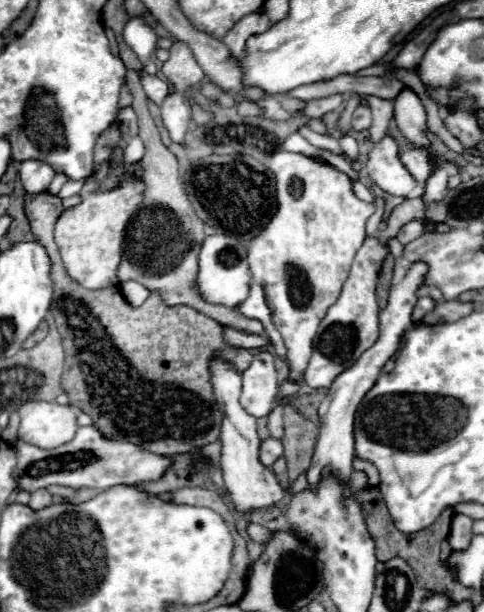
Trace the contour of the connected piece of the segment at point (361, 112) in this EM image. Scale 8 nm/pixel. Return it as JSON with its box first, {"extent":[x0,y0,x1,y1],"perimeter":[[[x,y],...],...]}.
{"extent":[353,105,371,131],"perimeter":[[[361,105],[361,107],[357,107],[357,113],[353,115],[353,129],[355,131],[363,131],[363,129],[369,129],[371,127],[371,111],[365,107],[365,105]]]}

